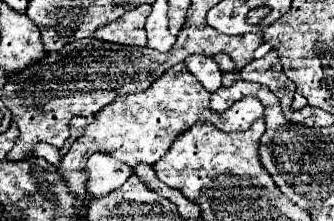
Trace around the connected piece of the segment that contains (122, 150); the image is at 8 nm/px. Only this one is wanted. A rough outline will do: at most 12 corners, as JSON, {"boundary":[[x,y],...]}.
{"boundary":[[187,70],[119,96],[85,128],[57,174],[85,202],[85,164],[106,152],[153,166],[197,120],[247,130],[263,104],[223,114]]}

